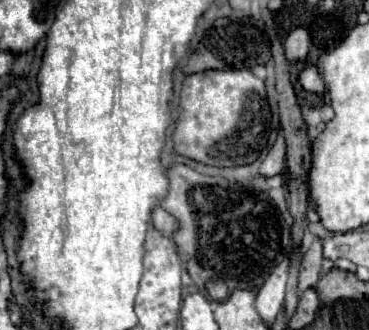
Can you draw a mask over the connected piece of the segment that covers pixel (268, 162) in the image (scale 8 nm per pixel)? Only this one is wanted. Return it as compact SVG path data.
M279 135L277 141L273 143L273 147L269 149L267 157L259 165L259 175L261 177L273 177L273 175L281 173L283 157L285 157L285 141L283 141L283 135Z

